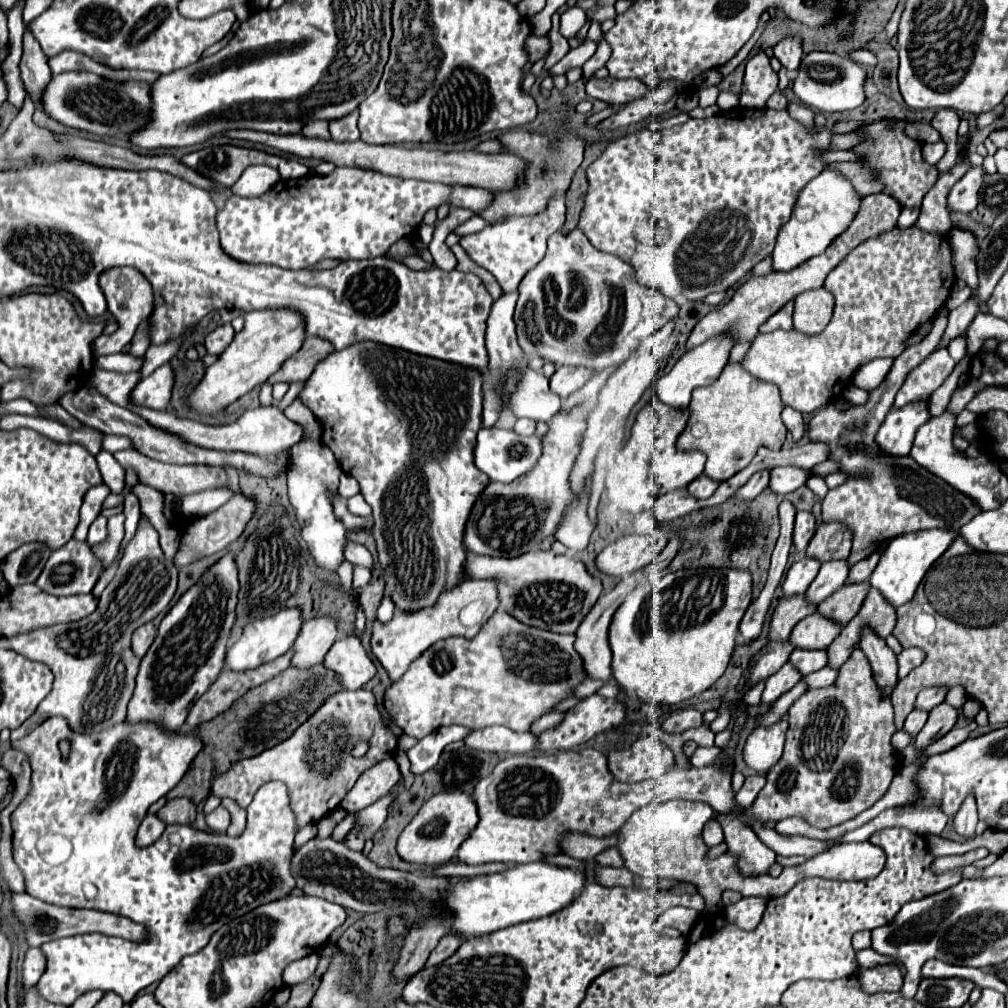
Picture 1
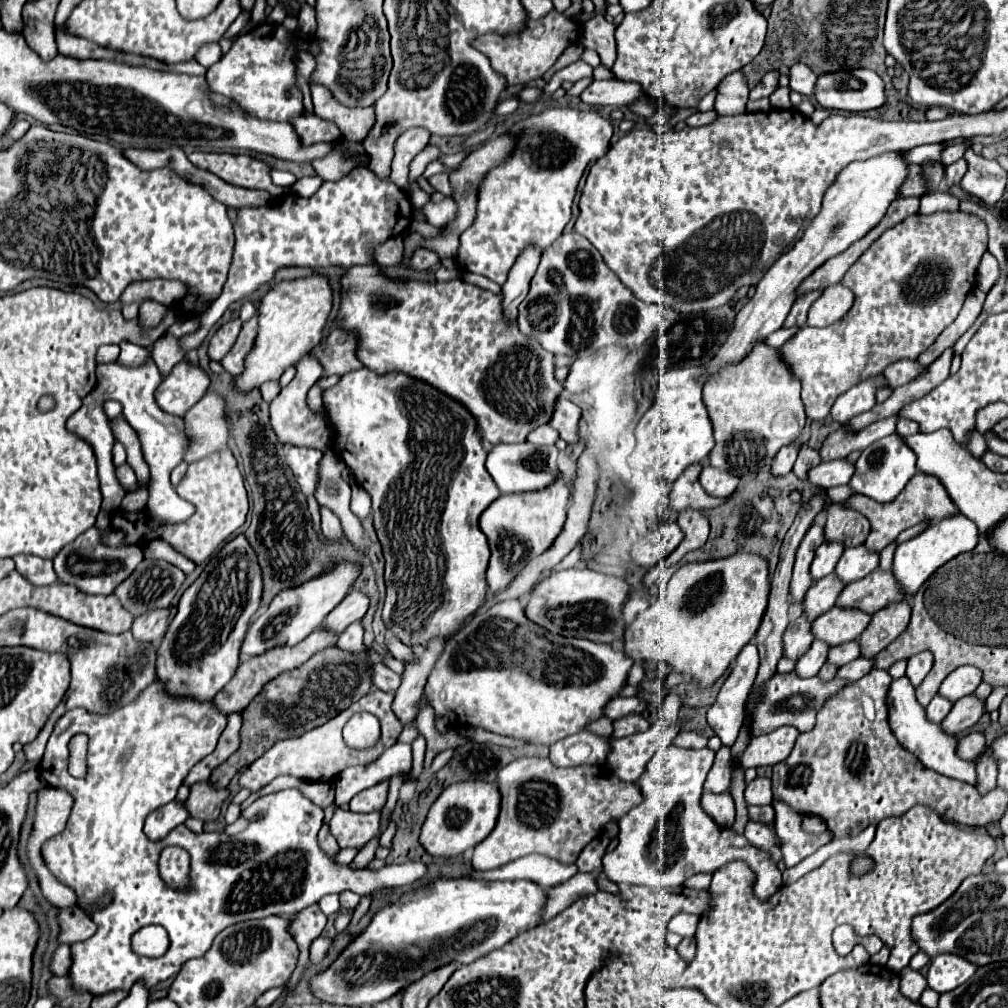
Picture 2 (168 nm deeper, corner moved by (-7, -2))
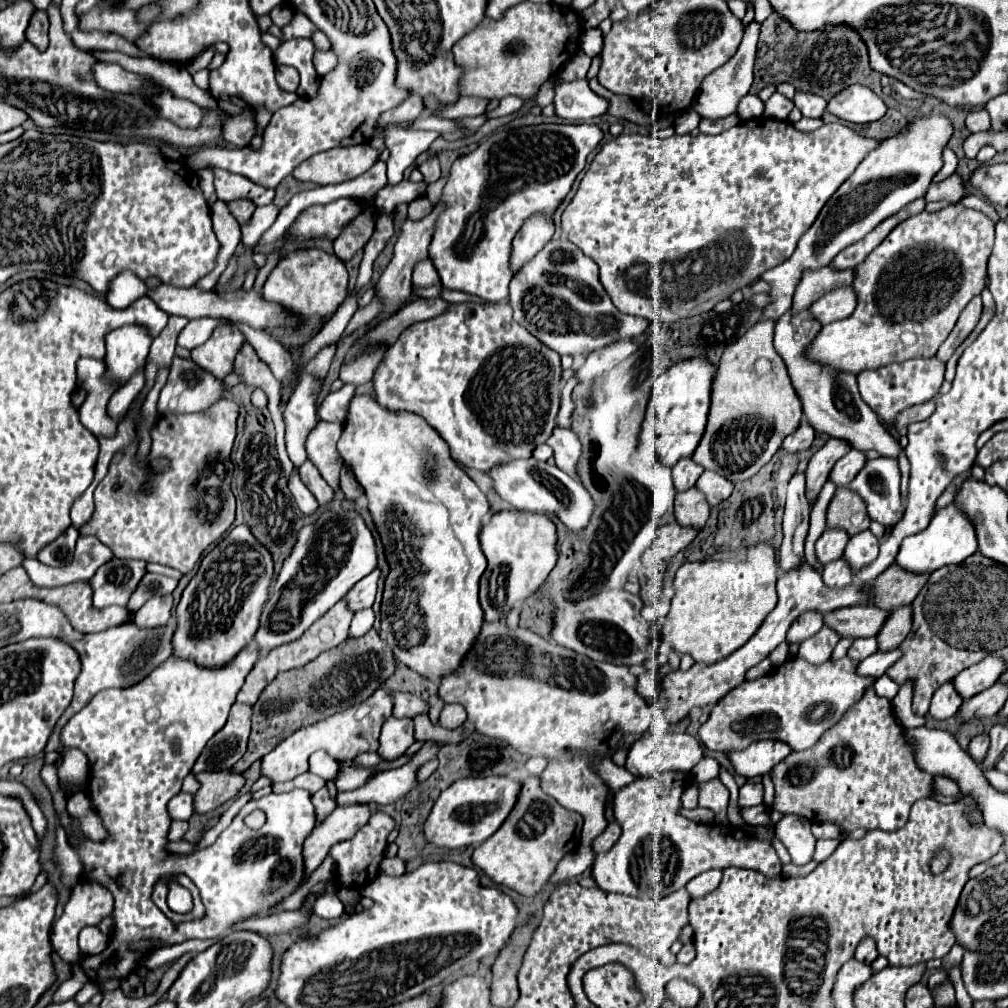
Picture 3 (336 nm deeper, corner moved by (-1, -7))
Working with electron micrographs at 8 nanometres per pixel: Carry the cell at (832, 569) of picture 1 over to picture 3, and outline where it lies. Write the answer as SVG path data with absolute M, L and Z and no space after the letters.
M864 530L848 540L844 550L844 560L850 564L852 572L860 572L862 568L866 568L876 560L878 544L880 540L870 530Z

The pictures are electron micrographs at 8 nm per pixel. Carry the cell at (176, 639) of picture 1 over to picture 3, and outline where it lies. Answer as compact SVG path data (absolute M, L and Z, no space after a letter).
M236 526L220 544L210 550L196 576L190 580L176 606L176 632L172 636L172 656L192 660L204 668L222 668L244 650L258 628L262 606L272 582L272 558L262 548L248 526Z

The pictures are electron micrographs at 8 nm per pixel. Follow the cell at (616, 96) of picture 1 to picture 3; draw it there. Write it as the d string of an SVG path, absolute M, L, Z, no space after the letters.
M588 80L560 82L556 86L556 114L568 120L590 120L608 112L610 102L590 90Z

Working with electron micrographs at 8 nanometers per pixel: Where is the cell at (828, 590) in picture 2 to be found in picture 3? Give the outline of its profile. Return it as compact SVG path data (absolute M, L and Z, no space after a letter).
M840 558L824 566L822 580L828 588L846 588L852 584L852 570L844 562L844 558Z

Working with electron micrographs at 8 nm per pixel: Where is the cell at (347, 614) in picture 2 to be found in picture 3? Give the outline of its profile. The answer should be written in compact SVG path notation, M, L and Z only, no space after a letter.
M376 568L372 574L364 576L348 594L346 594L346 602L348 608L352 612L364 610L364 608L372 608L374 604L374 596L376 596L376 582L380 578L380 570Z

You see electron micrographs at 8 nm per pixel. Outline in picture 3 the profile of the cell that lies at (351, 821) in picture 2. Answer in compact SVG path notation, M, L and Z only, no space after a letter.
M374 812L370 822L366 826L362 826L350 840L342 840L342 842L336 842L332 848L330 848L330 856L336 860L336 866L338 866L338 876L336 876L336 882L344 888L344 886L350 886L350 888L362 888L364 884L368 884L376 874L378 874L378 864L384 856L384 850L386 850L386 844L388 844L388 834L392 832L394 828L394 820L384 814L384 812Z

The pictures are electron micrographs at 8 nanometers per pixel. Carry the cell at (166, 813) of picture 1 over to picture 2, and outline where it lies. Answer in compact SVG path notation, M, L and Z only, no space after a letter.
M204 779L192 785L190 797L186 799L186 807L192 817L200 817L202 821L216 821L222 803L228 799L228 795L228 789L216 789L210 779Z

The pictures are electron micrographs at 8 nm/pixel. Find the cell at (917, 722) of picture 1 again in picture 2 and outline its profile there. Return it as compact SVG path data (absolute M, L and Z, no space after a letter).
M936 695L936 697L930 701L930 705L926 707L926 715L928 715L930 721L934 721L934 723L942 723L942 719L950 713L952 705L954 705L954 703L948 701L946 697Z

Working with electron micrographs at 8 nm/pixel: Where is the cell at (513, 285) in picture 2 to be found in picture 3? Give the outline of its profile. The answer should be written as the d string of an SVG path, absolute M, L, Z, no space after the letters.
M532 216L524 228L516 234L512 242L512 258L510 258L510 268L516 274L526 262L530 262L542 246L552 238L554 234L554 224L548 220L548 216Z

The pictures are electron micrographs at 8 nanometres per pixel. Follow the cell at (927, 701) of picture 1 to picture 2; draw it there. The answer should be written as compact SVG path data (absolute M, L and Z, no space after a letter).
M964 665L958 667L956 671L952 671L940 685L940 695L948 697L950 701L956 701L964 695L970 695L976 691L976 687L982 683L982 671L978 671L978 667L972 665Z

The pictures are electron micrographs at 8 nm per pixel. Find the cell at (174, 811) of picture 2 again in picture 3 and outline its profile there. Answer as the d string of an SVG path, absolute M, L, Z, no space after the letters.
M178 794L176 798L172 798L168 802L168 814L172 820L190 820L190 816L194 814L192 808L192 794Z

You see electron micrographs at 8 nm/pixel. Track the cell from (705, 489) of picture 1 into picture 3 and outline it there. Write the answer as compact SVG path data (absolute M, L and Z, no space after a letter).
M706 470L706 472L698 478L696 488L706 496L706 500L708 500L710 506L716 506L716 504L720 504L722 500L726 500L726 498L732 494L734 484L732 484L730 480L726 480L724 476Z

